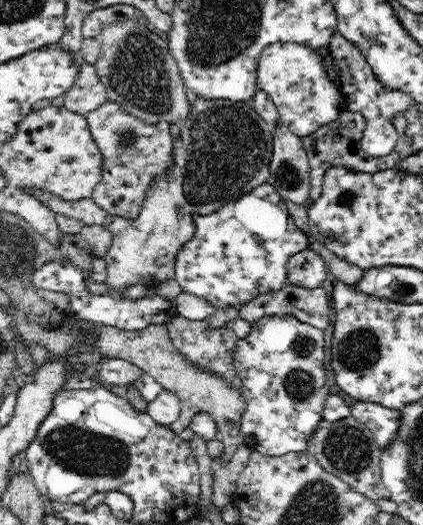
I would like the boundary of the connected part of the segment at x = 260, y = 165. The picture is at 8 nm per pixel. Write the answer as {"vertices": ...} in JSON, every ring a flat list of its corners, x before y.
{"vertices":[[202,97,191,98,192,105,188,117,180,122,180,137,173,141,171,153,173,163,163,174,154,176,146,197,142,202,140,213,134,219,126,219,105,212,92,197,76,201,66,201,60,196,46,190,35,189,33,195,47,205,55,214,61,213,80,220,86,226,106,226,112,233,113,241,106,255,106,286,114,290,123,290,139,283,152,285,175,277,175,261,178,250,190,241,196,233,195,217,207,216,218,211,226,204,233,204,252,188,267,181,269,163,273,150,273,128,266,123,260,114,249,103,239,103,228,99,209,101]]}

